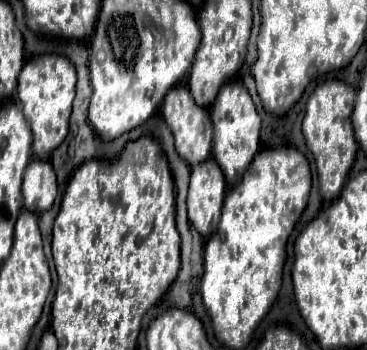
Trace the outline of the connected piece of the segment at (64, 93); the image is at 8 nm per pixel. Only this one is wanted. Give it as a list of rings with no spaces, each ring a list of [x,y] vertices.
[[[44,54],[40,58],[32,58],[24,70],[20,72],[20,82],[16,88],[16,98],[22,104],[24,116],[32,128],[32,154],[38,160],[48,160],[50,154],[62,144],[68,134],[68,118],[72,112],[76,86],[76,70],[72,62],[64,56]]]

